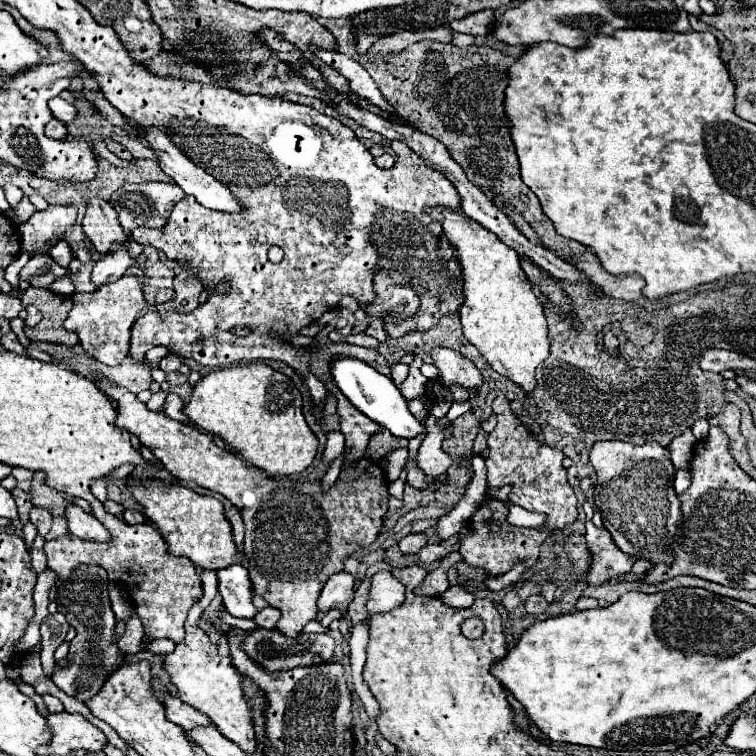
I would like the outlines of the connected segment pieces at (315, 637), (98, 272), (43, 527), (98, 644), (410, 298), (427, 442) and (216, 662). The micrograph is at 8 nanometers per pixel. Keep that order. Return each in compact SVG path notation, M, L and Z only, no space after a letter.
M254 628L246 634L242 642L242 650L262 668L268 672L282 672L282 670L292 670L296 666L312 666L312 664L322 664L328 662L334 654L334 638L328 634L300 634L294 640L288 640L282 636L278 630L266 630L266 628Z
M118 248L110 254L106 254L104 258L100 258L92 270L92 282L98 286L106 284L106 282L114 282L118 280L130 266L134 264L134 260L130 258L126 248Z
M32 508L30 522L38 528L40 536L46 536L48 530L50 530L50 526L52 526L52 516L50 516L50 512L46 512L42 508Z
M94 566L76 568L68 576L68 580L58 584L58 594L54 602L58 604L58 612L64 614L68 624L76 630L76 636L70 642L70 652L66 656L68 664L52 674L52 682L68 696L80 702L88 702L104 686L108 676L124 664L124 654L118 650L114 638L116 618L108 600L106 574L102 572L102 568Z
M386 270L374 272L376 298L366 306L366 316L396 316L400 320L416 316L420 308L420 296L406 284L394 284Z
M428 414L426 418L426 438L422 440L416 456L416 466L432 478L438 478L440 474L446 474L450 468L450 456L442 450L439 442L443 441L444 430L438 426L438 419Z
M184 624L186 636L182 642L176 644L174 652L166 654L164 658L164 670L170 676L170 682L178 690L178 698L190 704L192 708L200 710L210 718L210 722L220 730L222 736L236 742L244 752L252 754L256 750L256 738L254 738L254 724L250 706L246 704L246 698L242 694L242 676L232 666L232 660L218 654L216 644L210 642L208 634L200 626Z

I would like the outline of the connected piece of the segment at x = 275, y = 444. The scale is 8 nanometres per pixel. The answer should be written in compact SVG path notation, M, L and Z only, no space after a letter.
M262 362L210 372L194 386L182 412L190 424L218 436L230 452L240 454L244 462L268 476L300 474L312 464L318 450L318 440L302 416L300 392L288 376Z

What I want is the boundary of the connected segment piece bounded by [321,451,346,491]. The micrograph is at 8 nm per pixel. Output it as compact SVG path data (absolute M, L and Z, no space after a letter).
M346 451L344 452L344 454L342 454L342 456L340 456L340 458L336 458L336 460L334 460L330 465L330 468L328 469L324 477L321 479L324 491L329 490L337 480L343 463L342 458L344 458L345 455Z

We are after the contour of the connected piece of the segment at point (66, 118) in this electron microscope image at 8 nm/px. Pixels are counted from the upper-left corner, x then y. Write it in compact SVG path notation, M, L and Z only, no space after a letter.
M60 96L52 98L48 106L52 110L52 116L58 118L60 122L70 122L70 120L76 118L76 108L70 102L66 102L64 98L60 98Z

